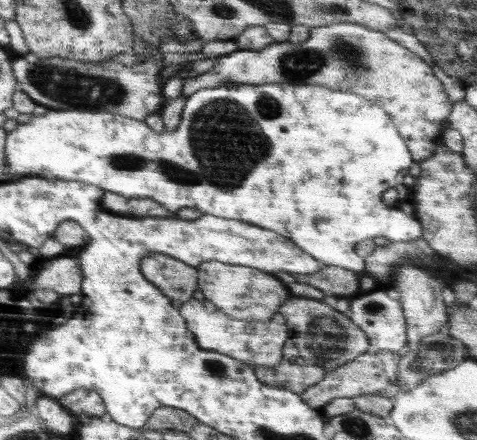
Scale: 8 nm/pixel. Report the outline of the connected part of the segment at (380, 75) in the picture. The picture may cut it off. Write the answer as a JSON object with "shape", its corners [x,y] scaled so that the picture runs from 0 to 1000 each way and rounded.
{"shape":[[[702,50],[654,64],[650,82],[631,98],[600,91],[574,95],[549,114],[497,111],[459,134],[455,130],[444,159],[384,186],[384,218],[398,218],[426,200],[472,193],[478,184],[497,191],[667,191],[763,218],[801,241],[826,273],[866,364],[876,370],[927,334],[931,295],[925,286],[935,280],[945,248],[929,191],[904,150],[809,75],[744,50]]]}

